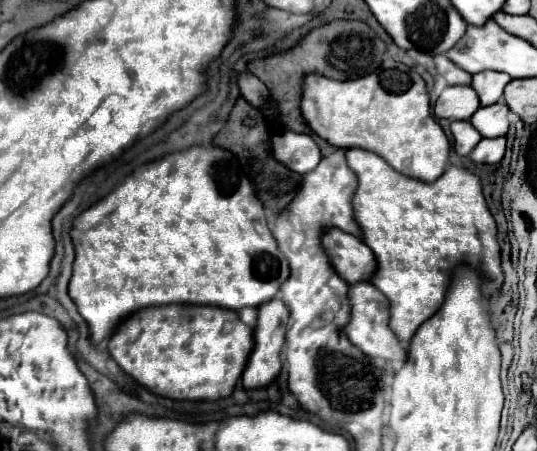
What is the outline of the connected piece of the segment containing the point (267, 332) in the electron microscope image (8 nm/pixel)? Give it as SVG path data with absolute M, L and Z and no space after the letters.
M279 298L267 302L259 308L259 318L257 318L257 326L255 326L255 348L253 348L249 362L247 362L247 368L241 376L243 388L247 388L247 390L265 388L279 378L281 368L283 368L279 354L281 354L281 348L285 344L287 328L289 328L289 308Z

